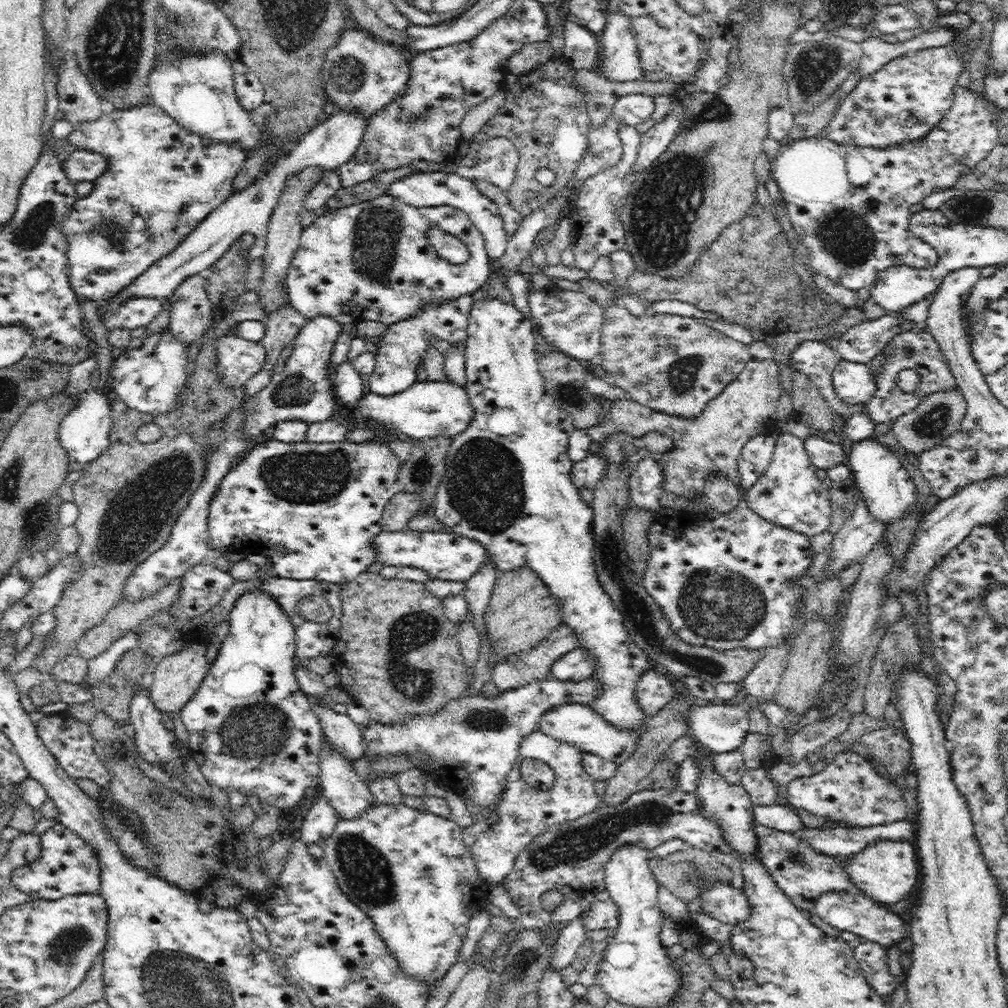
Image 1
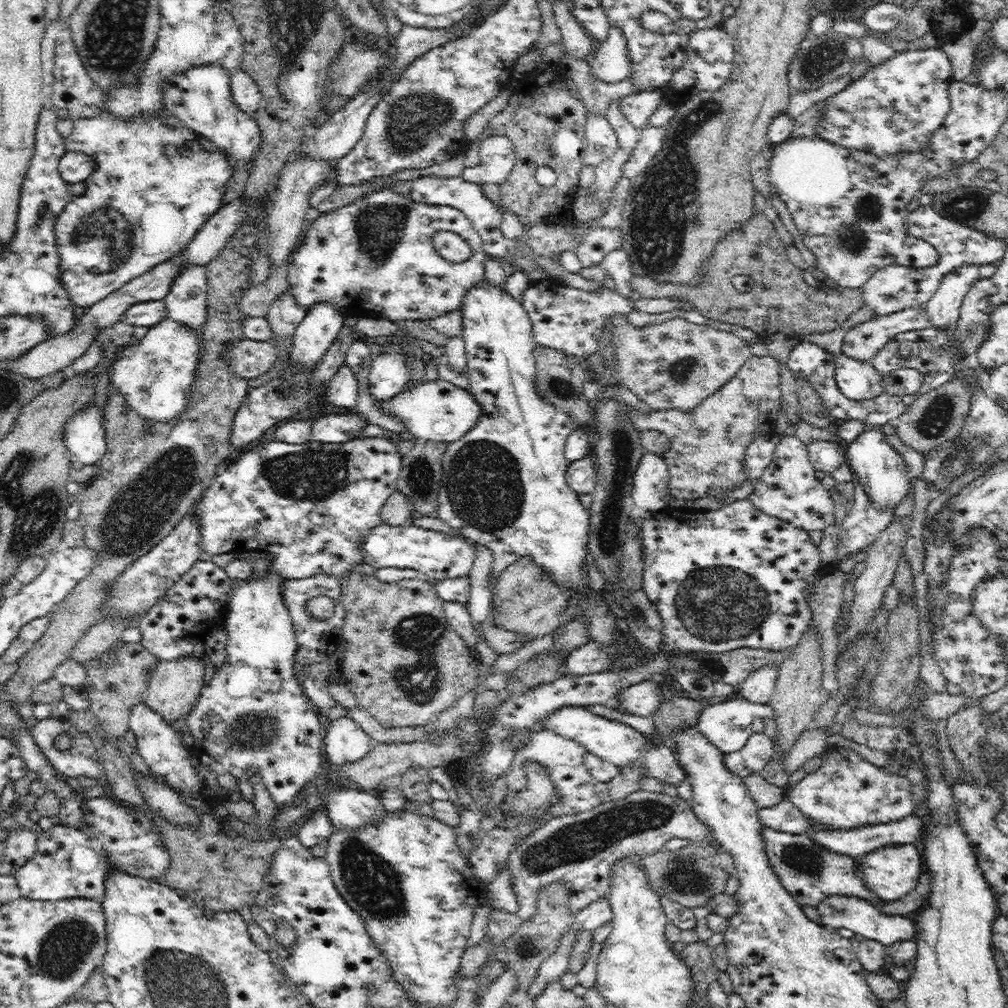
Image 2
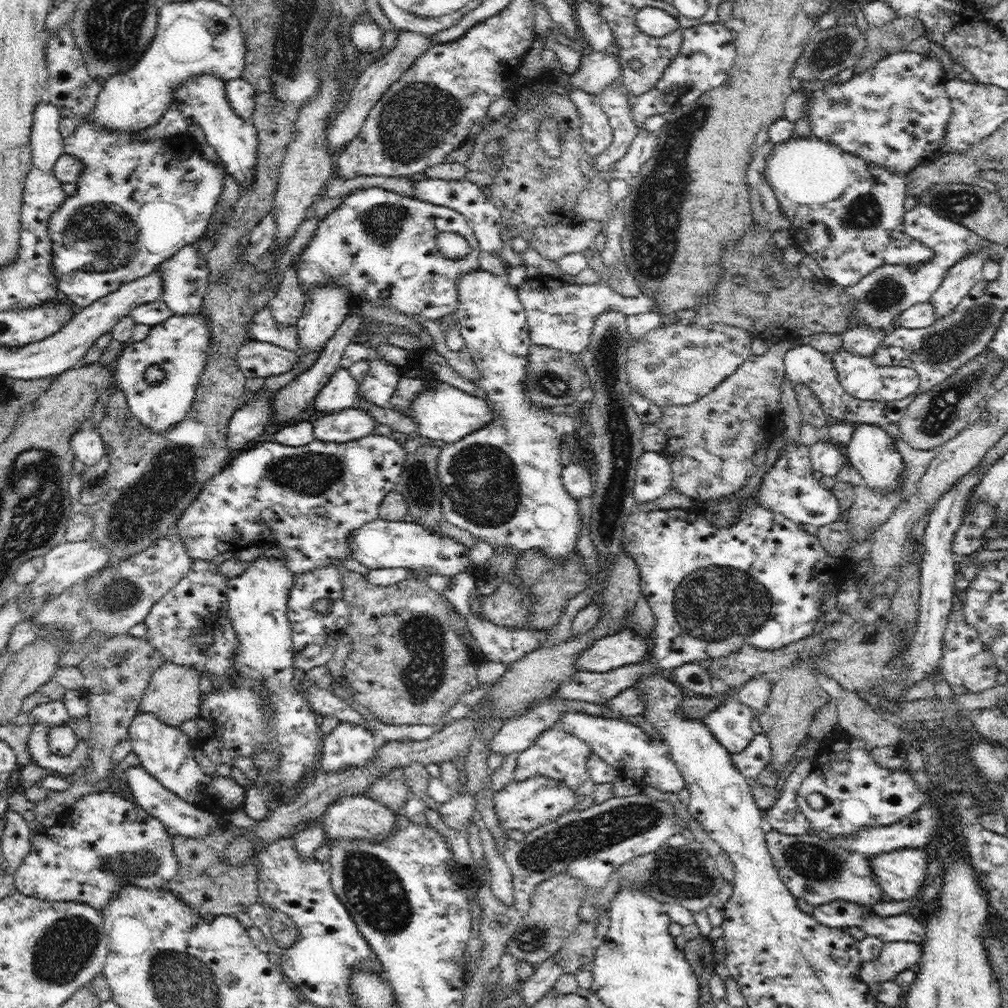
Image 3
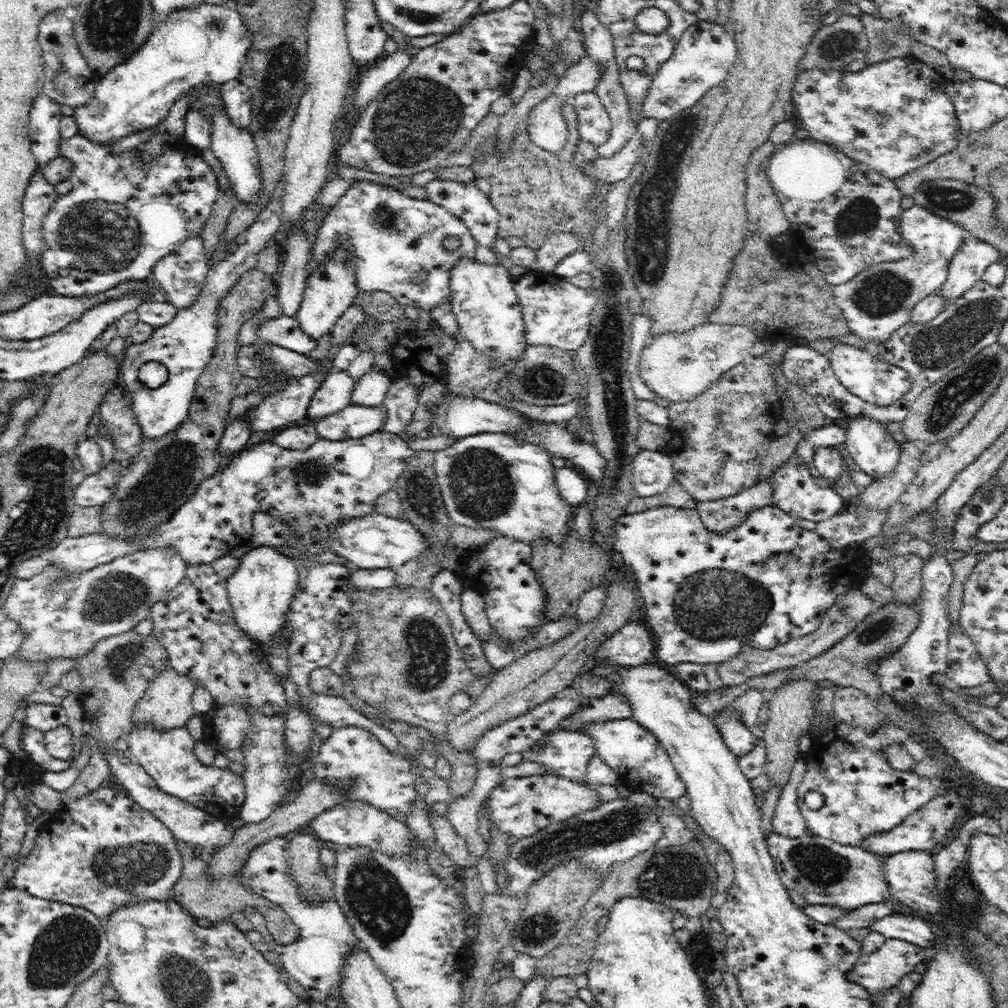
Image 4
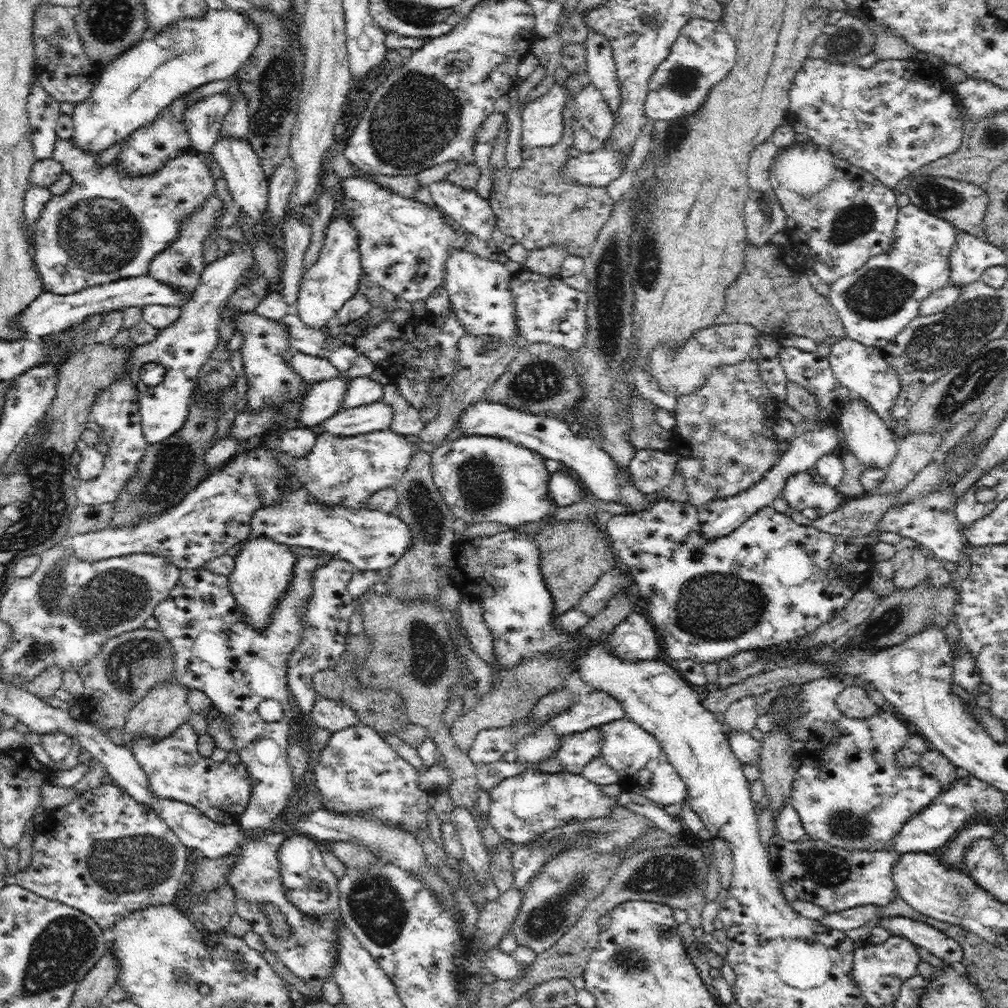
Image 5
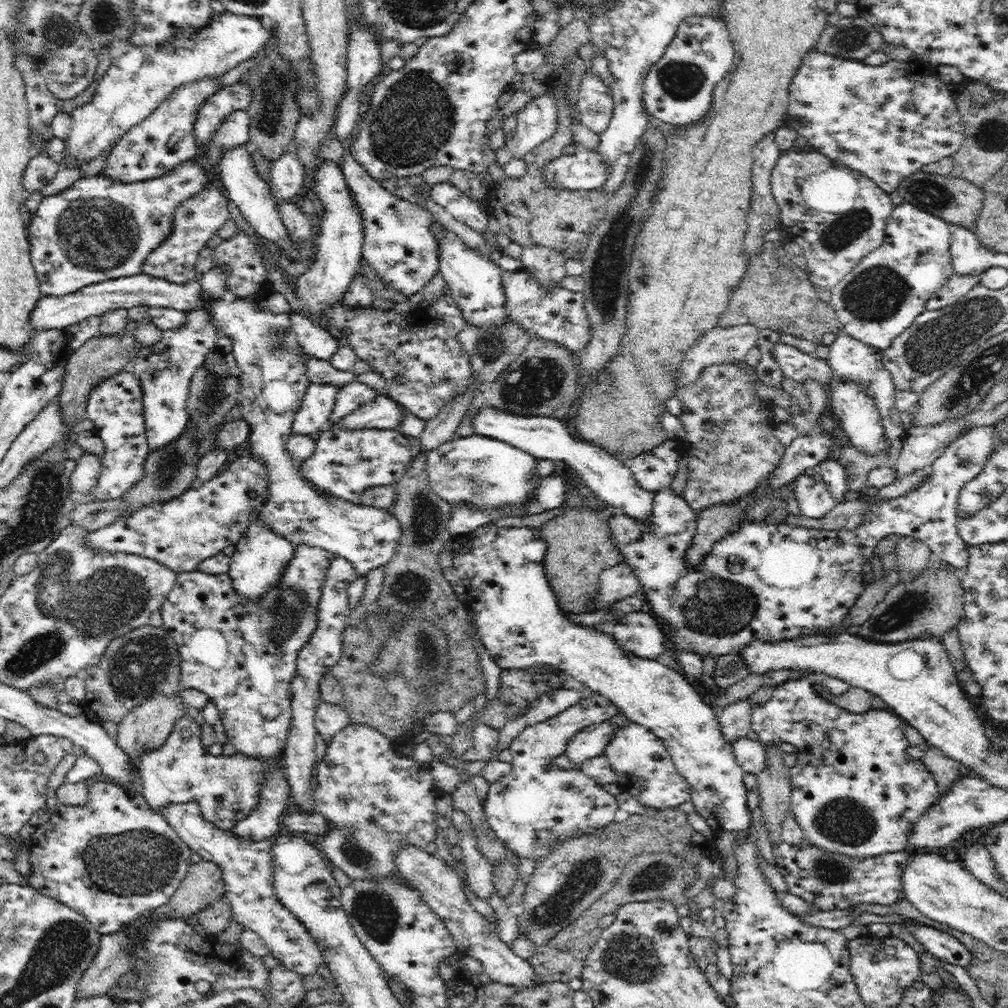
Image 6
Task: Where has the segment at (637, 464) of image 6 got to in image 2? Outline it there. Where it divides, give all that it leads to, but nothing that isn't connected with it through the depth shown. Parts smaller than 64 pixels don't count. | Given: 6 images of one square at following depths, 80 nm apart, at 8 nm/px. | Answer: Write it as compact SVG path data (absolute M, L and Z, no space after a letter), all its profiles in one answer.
M644 452L633 476L634 505L653 513L666 509L669 480L670 471L664 459L660 455Z

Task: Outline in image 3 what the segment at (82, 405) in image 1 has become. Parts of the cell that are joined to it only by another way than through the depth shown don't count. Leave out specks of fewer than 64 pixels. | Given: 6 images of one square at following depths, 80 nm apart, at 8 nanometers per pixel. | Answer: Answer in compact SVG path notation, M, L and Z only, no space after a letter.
M90 419L82 424L80 430L76 430L71 442L75 458L80 460L82 464L86 464L86 468L94 466L104 456L106 444L103 442L97 428L90 424Z

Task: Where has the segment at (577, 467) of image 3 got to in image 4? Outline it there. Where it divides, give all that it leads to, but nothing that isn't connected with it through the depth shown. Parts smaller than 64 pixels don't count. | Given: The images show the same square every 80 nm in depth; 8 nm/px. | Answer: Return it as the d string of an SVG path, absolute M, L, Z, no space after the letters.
M566 466L554 472L556 487L567 504L577 508L585 503L588 490L587 478L584 478L574 466Z

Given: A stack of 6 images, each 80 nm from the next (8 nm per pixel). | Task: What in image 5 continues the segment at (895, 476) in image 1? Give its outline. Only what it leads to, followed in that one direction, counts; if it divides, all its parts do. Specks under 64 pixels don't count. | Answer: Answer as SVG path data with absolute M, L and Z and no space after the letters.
M862 400L847 401L837 411L836 424L844 432L844 438L848 448L854 453L860 462L870 468L886 469L894 460L897 454L897 440L895 434L891 432L880 419L878 413L867 406Z

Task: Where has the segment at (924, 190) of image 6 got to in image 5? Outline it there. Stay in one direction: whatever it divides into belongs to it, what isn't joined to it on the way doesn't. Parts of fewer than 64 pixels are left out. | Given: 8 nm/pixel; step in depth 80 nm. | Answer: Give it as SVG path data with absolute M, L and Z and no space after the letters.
M914 174L910 177L906 194L910 197L910 202L926 212L951 222L958 230L983 238L982 220L988 206L988 195L983 186L948 177Z

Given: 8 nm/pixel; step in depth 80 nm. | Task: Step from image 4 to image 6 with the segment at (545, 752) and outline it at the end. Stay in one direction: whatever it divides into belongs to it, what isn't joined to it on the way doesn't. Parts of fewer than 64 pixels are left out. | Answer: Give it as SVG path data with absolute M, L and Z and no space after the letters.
M618 712L606 722L596 722L592 726L586 726L578 731L569 741L565 750L565 755L573 762L574 768L580 768L582 762L605 754L611 738L618 727L625 724L627 718Z

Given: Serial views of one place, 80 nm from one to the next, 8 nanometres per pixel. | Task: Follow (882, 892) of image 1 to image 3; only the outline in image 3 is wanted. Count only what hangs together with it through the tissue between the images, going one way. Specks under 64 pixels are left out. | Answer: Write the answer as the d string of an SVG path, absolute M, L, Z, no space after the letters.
M904 848L871 858L872 873L886 899L916 900L928 870L926 852L920 848Z

